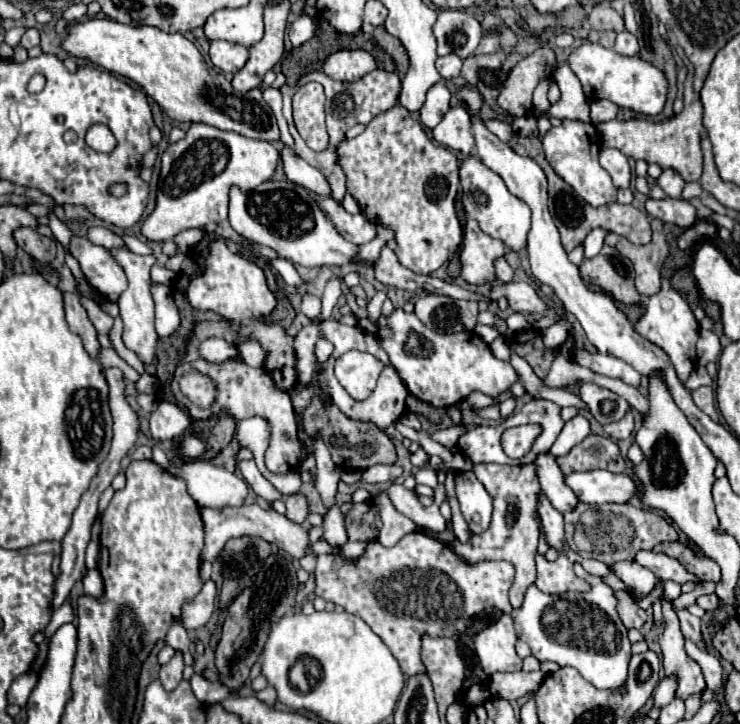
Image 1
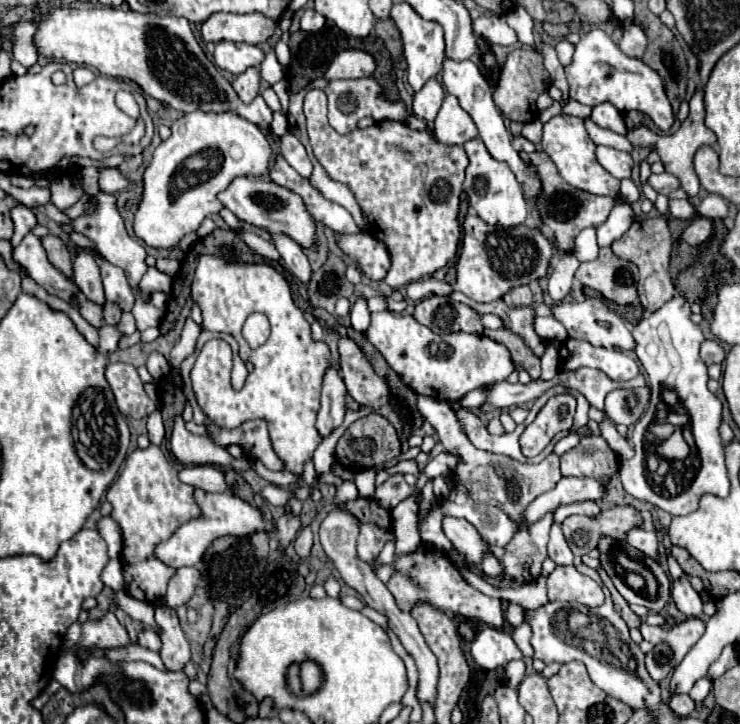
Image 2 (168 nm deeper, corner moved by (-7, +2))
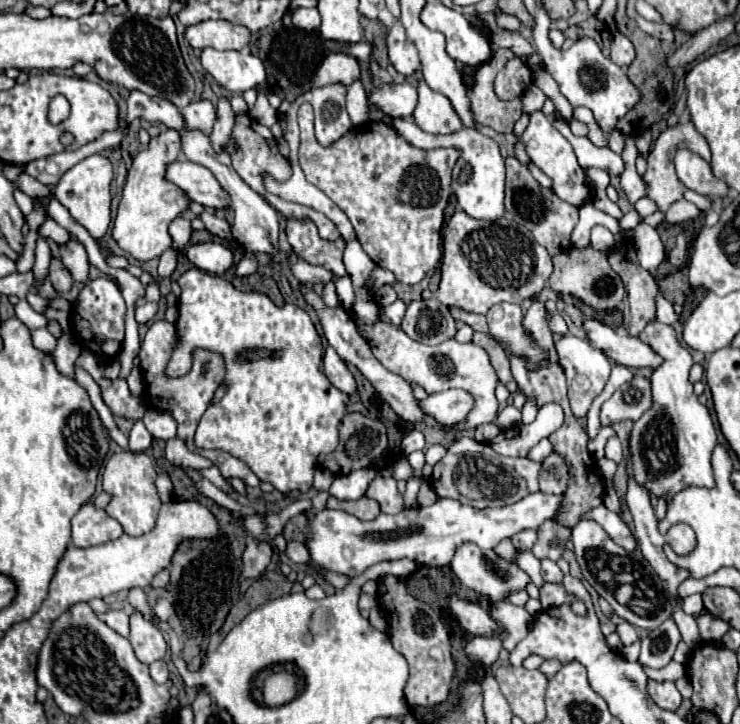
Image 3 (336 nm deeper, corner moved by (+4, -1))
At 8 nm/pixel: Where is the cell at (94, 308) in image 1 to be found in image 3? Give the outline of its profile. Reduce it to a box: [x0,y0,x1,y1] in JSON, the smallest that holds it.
[60,237,90,283]

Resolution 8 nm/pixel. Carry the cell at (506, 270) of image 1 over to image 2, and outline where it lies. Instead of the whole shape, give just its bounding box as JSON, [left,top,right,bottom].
[503,286,531,306]

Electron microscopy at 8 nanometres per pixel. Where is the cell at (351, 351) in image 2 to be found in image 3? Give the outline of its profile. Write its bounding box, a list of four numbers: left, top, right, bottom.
[322,347,356,395]

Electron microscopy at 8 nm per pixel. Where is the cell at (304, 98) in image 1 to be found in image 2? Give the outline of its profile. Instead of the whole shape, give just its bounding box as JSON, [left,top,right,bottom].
[303,90,467,290]

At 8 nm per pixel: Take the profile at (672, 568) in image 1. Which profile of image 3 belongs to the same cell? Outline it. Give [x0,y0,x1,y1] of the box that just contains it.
[582,505,636,551]

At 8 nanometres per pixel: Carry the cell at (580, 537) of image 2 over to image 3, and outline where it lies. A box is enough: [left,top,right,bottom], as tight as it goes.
[532,519,570,561]

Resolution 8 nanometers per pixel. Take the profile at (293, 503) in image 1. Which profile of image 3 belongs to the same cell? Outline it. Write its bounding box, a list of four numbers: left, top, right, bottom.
[242,541,272,579]

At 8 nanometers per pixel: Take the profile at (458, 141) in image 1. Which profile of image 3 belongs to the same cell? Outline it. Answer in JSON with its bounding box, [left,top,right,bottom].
[414,79,462,133]

